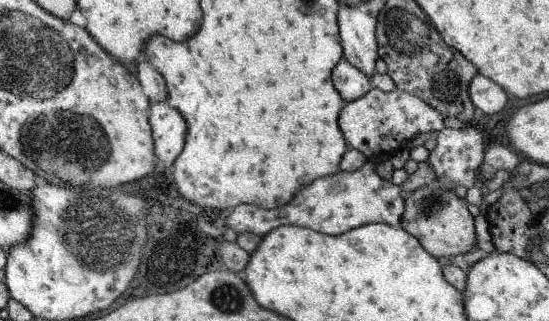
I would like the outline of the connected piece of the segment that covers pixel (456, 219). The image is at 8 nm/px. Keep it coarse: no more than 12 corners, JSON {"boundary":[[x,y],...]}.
{"boundary":[[436,184],[404,196],[400,226],[433,257],[468,252],[475,211]]}

